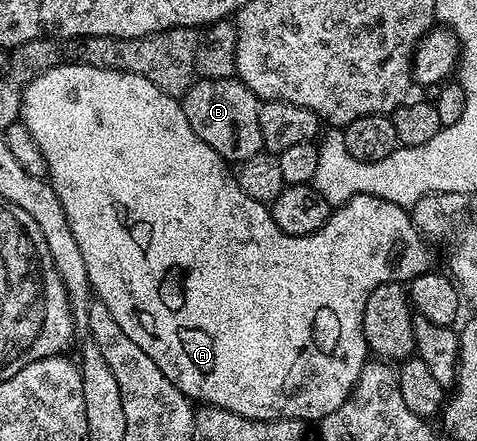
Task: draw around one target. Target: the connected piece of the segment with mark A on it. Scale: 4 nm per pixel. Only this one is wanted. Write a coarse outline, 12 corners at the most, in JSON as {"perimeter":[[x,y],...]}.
{"perimeter":[[70,62],[21,122],[92,293],[188,400],[323,420],[369,294],[369,194],[279,240],[180,101]]}

